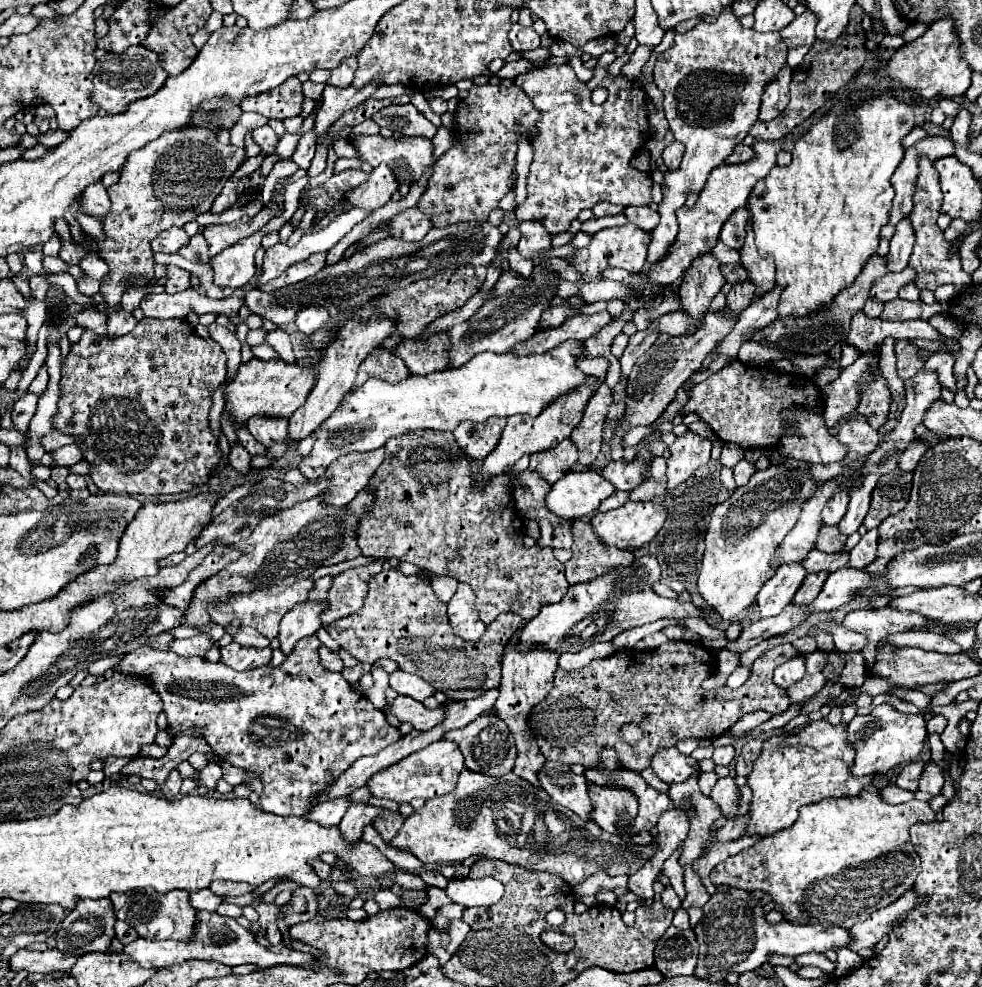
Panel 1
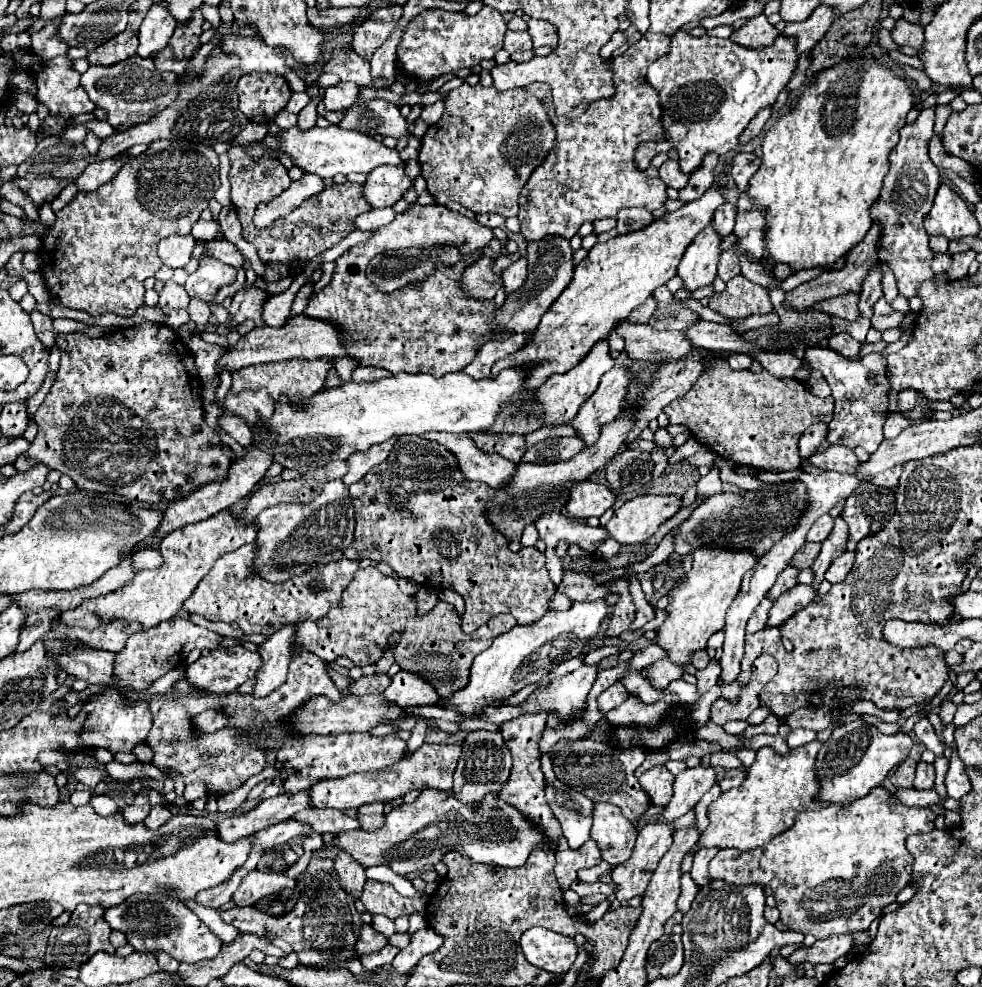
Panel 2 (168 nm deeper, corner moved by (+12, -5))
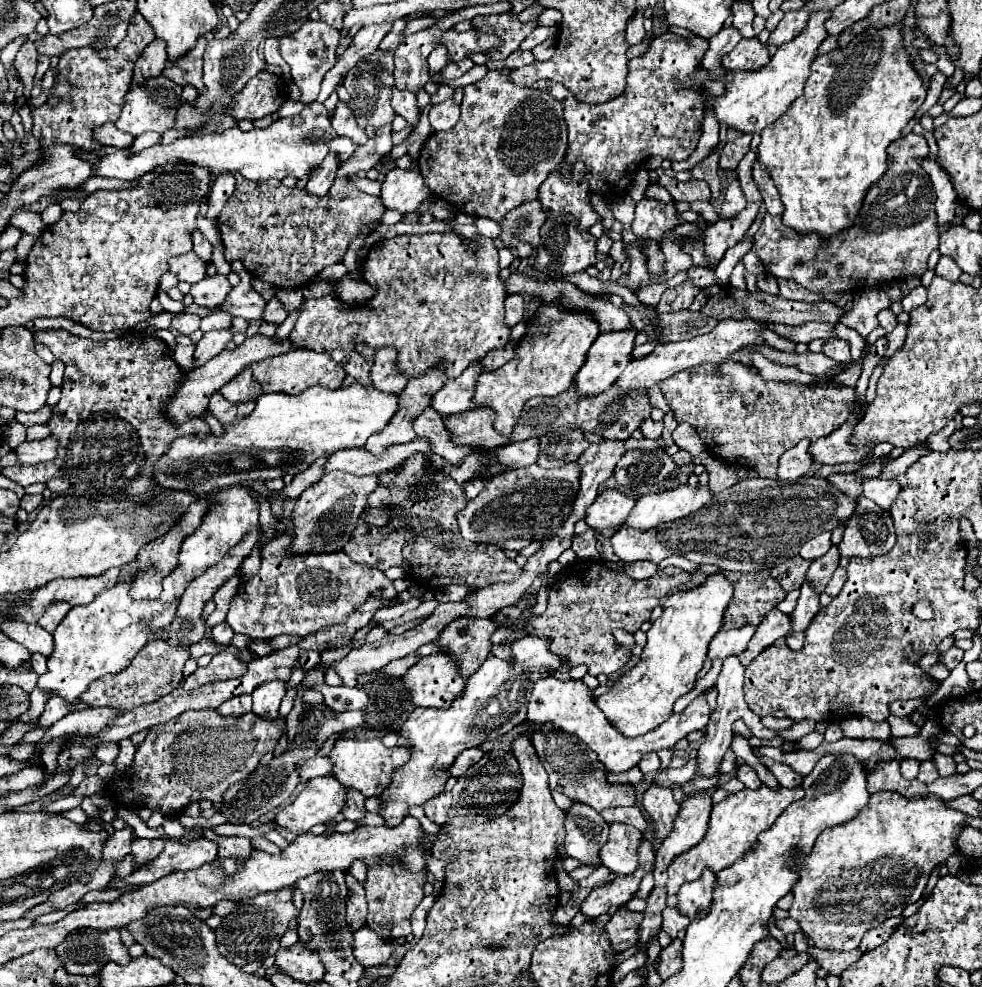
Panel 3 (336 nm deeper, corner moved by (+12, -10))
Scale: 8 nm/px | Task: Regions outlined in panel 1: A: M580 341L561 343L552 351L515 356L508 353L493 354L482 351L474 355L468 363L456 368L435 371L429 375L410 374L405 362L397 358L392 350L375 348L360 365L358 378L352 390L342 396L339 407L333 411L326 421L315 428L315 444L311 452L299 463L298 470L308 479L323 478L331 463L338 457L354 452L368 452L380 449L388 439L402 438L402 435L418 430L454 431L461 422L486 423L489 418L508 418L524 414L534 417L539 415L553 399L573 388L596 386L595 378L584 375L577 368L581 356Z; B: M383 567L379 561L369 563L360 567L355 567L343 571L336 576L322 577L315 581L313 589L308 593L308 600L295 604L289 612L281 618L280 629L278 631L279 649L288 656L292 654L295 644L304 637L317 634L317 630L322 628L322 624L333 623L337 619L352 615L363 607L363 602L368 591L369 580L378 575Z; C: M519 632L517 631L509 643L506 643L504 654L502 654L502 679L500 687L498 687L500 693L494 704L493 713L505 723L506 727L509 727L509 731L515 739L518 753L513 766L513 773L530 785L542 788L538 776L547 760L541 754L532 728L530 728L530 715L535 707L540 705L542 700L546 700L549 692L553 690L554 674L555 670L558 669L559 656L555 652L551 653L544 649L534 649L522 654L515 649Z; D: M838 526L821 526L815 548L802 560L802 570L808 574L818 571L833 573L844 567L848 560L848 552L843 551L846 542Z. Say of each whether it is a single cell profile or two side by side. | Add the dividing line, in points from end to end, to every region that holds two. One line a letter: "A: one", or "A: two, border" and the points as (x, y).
A: two, border (410, 374), (396, 382), (389, 382), (379, 376), (371, 376), (353, 388)
B: two, border (333, 577), (329, 588), (325, 592), (325, 609), (319, 615), (322, 623)
C: one
D: two, border (815, 548), (825, 553), (842, 551)

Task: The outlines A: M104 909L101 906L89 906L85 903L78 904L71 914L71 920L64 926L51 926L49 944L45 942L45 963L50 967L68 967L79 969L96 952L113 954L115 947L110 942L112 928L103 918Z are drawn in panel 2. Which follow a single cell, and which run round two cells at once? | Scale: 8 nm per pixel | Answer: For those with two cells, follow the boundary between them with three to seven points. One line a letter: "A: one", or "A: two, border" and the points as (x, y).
A: one

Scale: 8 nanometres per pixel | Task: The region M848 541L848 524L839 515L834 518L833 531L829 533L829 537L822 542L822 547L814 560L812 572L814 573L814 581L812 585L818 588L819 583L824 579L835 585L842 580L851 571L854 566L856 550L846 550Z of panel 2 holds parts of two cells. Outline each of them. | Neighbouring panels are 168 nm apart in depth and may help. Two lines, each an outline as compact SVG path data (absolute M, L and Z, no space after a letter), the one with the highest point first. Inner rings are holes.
M839 515L837 518L834 518L833 531L829 533L829 537L822 542L819 555L810 567L814 573L814 581L812 582L812 585L815 589L818 588L819 583L824 579L825 571L831 566L833 560L844 554L847 541L848 524L845 523L845 520Z
M846 550L841 557L833 560L831 566L829 566L827 571L825 571L824 580L828 580L832 585L845 580L845 577L849 574L851 568L854 566L855 557L856 550Z

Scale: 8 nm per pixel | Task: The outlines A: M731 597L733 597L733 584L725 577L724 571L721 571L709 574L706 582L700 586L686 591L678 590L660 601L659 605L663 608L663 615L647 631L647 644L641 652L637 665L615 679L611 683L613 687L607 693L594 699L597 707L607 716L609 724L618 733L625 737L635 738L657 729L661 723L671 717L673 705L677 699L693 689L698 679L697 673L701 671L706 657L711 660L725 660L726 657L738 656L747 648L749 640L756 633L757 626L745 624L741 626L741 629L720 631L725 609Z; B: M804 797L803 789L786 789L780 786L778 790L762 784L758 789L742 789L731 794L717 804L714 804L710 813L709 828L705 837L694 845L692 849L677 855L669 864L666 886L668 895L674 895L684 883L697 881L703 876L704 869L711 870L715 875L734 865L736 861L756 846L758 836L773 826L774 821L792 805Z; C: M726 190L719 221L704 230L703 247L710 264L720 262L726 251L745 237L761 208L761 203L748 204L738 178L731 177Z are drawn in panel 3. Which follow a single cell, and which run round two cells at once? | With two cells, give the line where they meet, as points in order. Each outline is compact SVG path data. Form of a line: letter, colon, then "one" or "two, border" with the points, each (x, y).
A: two, border (720, 631), (709, 642), (707, 656)
B: one
C: two, border (747, 203), (732, 216), (720, 218)

